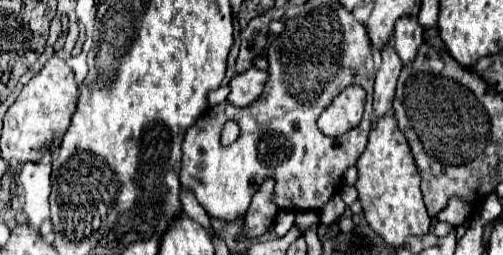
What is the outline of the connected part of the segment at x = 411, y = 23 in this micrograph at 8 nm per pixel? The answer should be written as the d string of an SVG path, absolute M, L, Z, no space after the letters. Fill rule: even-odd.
M403 16L401 20L397 20L393 42L403 64L413 60L413 56L417 54L417 48L423 44L423 28L417 22L417 16Z

